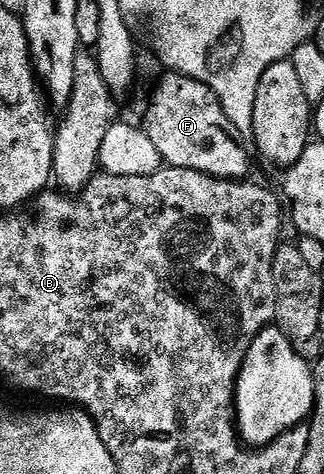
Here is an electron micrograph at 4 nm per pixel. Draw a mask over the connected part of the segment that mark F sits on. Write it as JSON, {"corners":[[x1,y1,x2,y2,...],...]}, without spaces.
{"corners":[[171,70,164,74,149,99,143,122,143,130,155,149,159,149,162,160,170,167,214,175,217,179,244,180,249,171,250,148,243,145,231,121,227,121,219,97,203,81,195,81,195,77]]}

